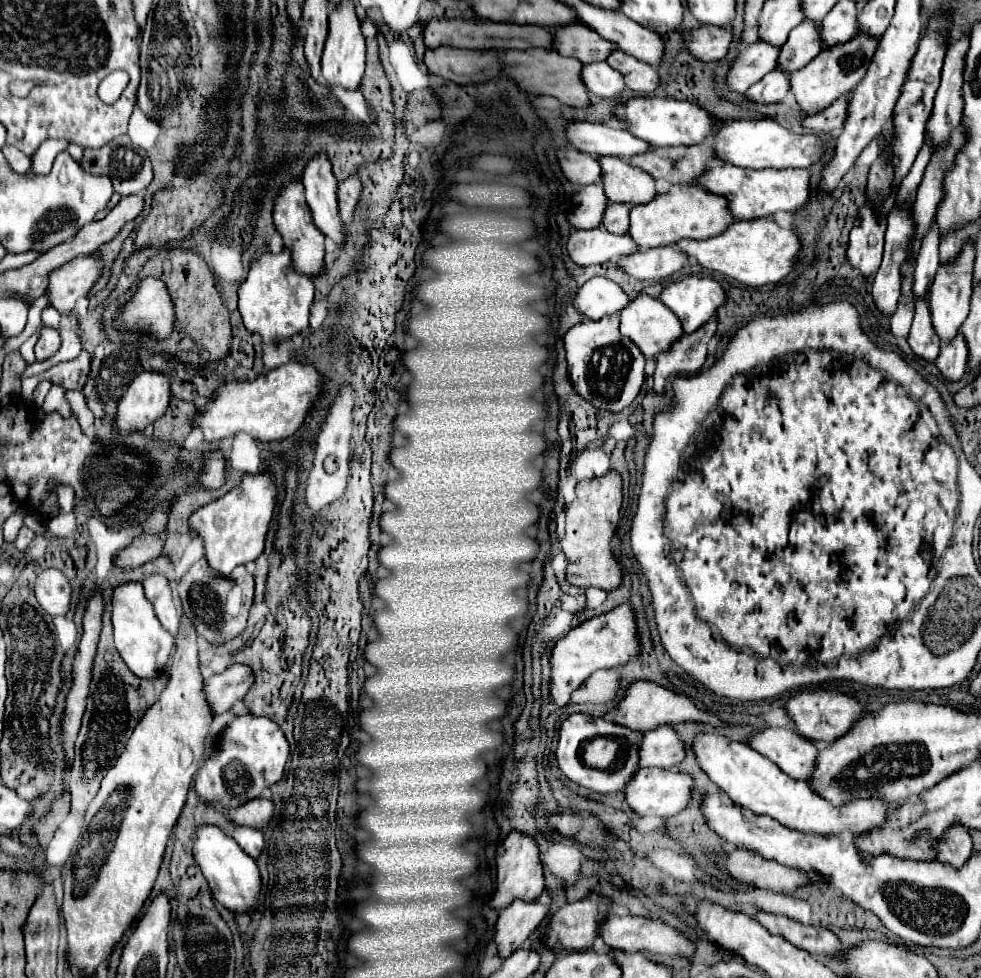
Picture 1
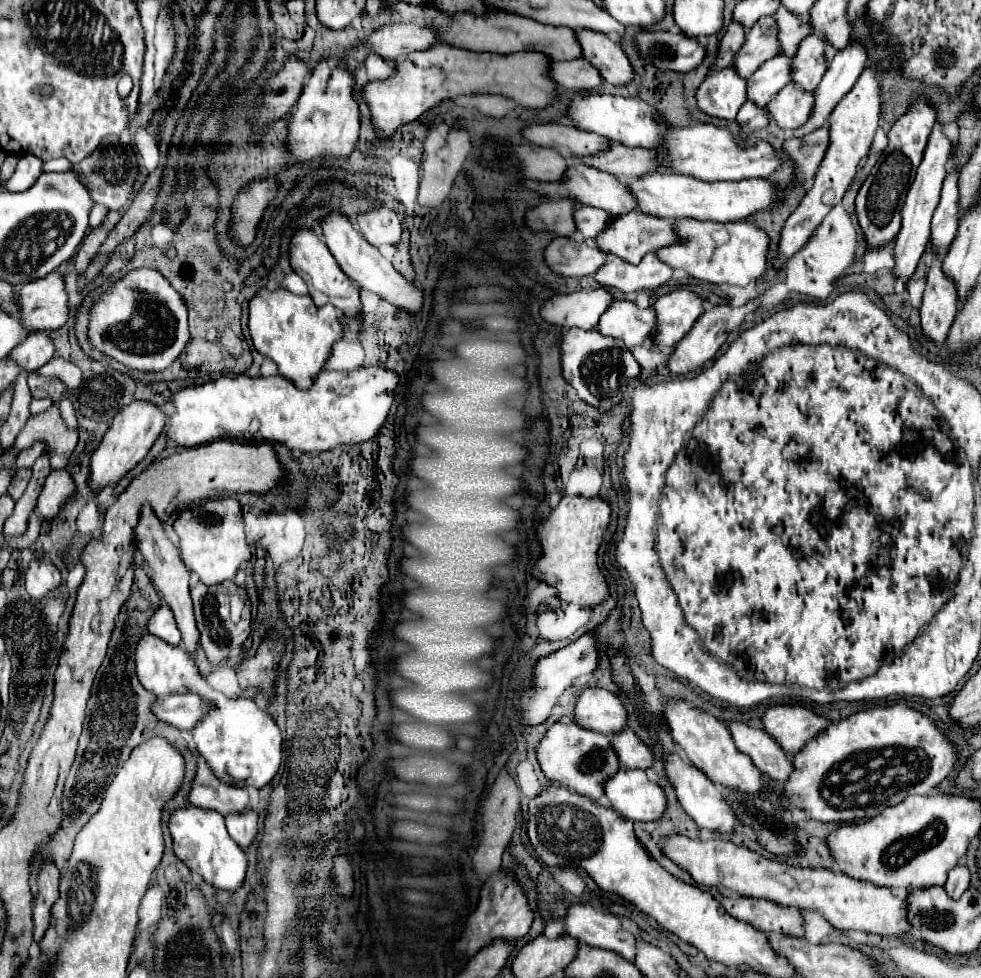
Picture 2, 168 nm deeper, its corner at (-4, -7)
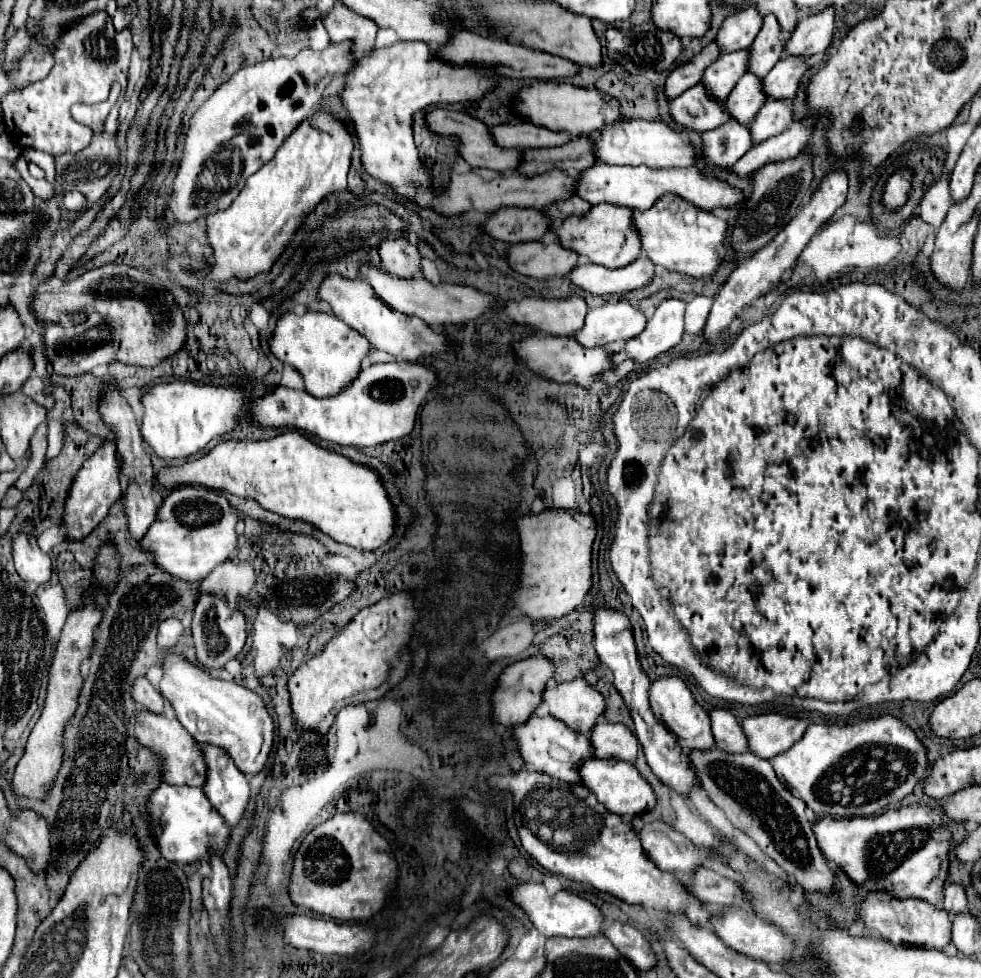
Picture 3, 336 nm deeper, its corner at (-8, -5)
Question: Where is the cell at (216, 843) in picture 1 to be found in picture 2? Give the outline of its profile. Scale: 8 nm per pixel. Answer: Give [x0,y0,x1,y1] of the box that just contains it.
[170,806,248,892]

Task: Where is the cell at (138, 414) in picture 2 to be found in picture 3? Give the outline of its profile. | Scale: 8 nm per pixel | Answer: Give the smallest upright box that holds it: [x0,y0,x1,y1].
[62,442,122,540]

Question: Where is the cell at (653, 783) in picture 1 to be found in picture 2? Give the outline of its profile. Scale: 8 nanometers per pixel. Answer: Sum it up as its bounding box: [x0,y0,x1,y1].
[604,768,668,822]

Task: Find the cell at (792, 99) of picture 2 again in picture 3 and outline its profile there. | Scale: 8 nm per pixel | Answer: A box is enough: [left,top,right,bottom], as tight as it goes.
[748,100,792,146]

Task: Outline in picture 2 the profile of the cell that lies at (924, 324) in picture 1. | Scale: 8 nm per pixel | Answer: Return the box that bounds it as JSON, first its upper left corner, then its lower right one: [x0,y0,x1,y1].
[920,258,956,346]

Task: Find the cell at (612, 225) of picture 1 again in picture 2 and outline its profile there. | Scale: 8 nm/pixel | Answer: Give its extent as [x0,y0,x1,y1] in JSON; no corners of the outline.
[574,206,612,238]

